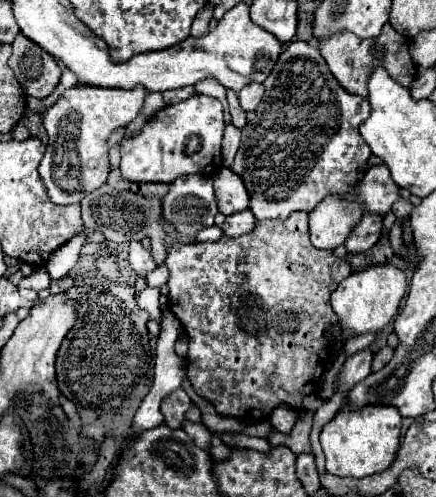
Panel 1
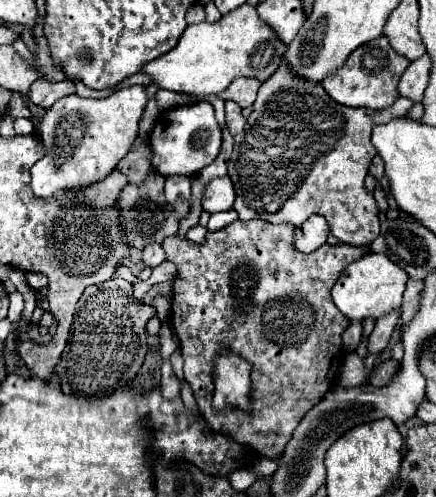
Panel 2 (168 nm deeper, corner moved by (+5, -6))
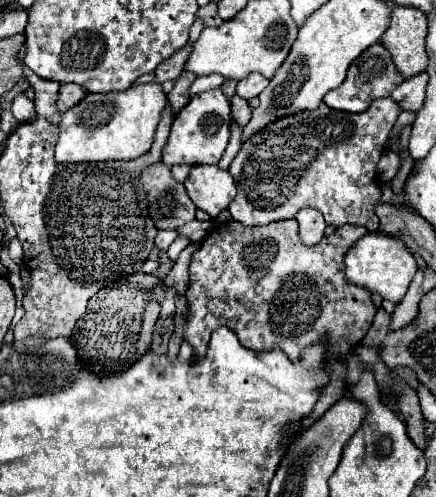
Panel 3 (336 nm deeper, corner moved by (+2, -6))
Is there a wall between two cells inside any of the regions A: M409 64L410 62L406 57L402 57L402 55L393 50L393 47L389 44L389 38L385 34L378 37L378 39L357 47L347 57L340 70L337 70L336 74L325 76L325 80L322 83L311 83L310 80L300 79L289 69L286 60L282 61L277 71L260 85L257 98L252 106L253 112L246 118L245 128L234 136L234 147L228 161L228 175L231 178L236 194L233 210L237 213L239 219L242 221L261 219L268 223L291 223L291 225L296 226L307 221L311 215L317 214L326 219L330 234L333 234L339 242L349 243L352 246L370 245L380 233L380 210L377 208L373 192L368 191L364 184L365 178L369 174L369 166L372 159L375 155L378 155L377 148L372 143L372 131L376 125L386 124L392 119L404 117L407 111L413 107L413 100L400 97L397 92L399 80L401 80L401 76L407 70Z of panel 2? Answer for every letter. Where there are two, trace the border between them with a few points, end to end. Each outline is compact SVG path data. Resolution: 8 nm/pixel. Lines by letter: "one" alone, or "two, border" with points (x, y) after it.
A: two, border (322, 83), (322, 88), (335, 101), (346, 106), (381, 109), (399, 97)

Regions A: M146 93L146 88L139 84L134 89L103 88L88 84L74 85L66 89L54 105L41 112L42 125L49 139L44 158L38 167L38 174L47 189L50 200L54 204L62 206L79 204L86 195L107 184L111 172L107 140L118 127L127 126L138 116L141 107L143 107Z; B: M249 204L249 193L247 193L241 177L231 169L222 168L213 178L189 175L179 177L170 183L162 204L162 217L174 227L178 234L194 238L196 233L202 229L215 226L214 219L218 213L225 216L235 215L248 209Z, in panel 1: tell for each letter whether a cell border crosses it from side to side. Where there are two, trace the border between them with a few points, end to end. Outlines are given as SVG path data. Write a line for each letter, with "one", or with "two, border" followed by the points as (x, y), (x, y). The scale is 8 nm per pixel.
A: one
B: two, border (213, 178), (213, 191), (219, 212)

